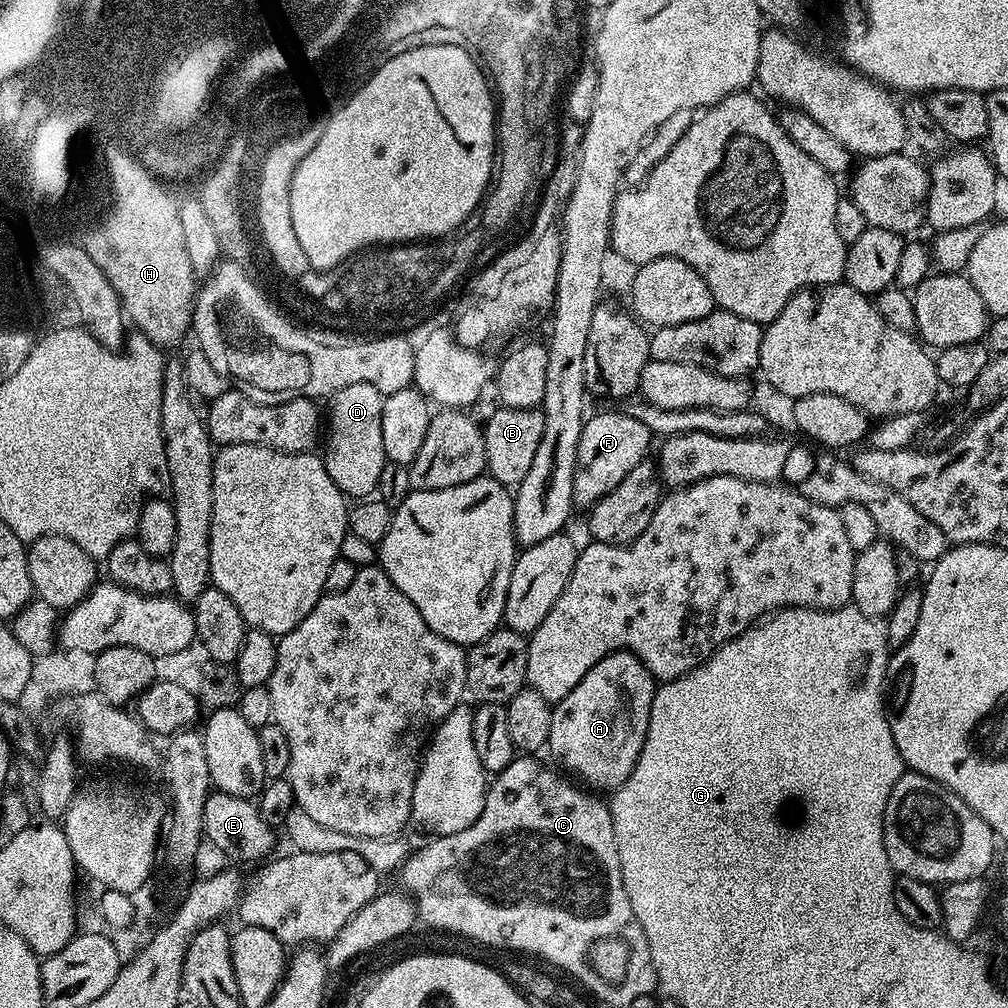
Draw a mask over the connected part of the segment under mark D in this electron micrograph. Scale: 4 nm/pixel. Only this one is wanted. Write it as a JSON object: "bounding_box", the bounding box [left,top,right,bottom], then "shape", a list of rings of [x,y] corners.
{"bounding_box":[322,384,386,498],"shape":[[[355,384],[338,390],[327,401],[326,443],[322,459],[334,486],[348,498],[368,498],[376,492],[378,478],[386,463],[382,446],[382,406],[384,397],[374,386]]]}

